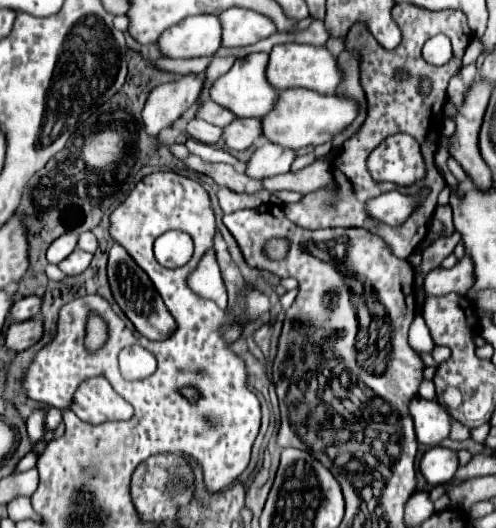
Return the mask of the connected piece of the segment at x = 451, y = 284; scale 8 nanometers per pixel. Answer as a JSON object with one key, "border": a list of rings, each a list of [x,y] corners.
{"border":[[[465,254],[453,268],[433,268],[431,272],[425,274],[423,286],[425,286],[425,296],[435,296],[435,294],[447,294],[447,292],[457,292],[457,294],[467,294],[475,284],[475,266],[471,262],[471,256]]]}

